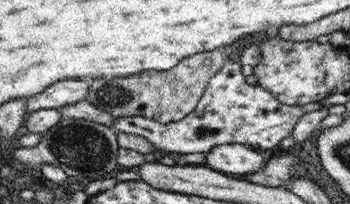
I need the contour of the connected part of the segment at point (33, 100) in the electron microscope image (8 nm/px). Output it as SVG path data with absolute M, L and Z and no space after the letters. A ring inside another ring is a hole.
M69 79L63 83L55 83L53 87L49 87L51 91L42 91L41 94L31 96L26 103L27 113L33 114L40 109L59 109L65 105L73 105L81 100L86 99L86 95L90 86L90 80Z

